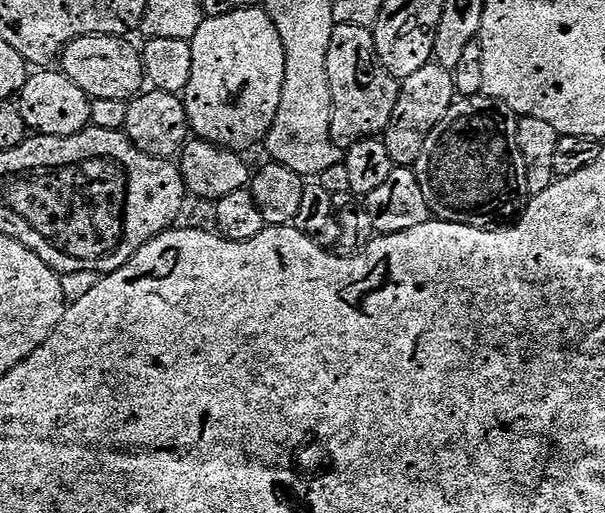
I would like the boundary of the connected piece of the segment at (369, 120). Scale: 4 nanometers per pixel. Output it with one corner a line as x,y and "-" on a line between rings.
337,25
330,36
330,48
326,54
326,74
332,101
330,136
335,146
347,148
364,139
375,139
383,135
388,129
388,121
392,119
394,104
400,95
400,82
385,72
383,66
376,61
376,49
369,27

